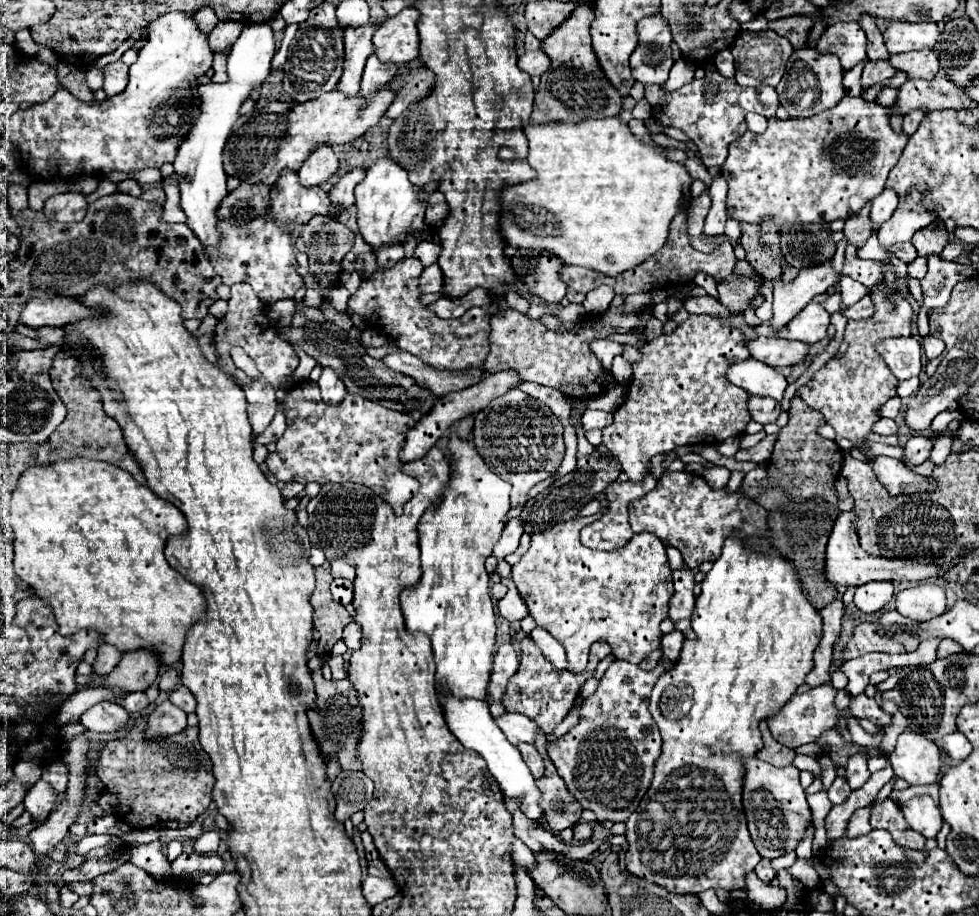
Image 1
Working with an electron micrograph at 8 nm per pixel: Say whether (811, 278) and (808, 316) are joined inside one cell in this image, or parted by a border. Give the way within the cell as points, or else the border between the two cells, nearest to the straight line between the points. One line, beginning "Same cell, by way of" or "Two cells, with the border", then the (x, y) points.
Two cells, with the border (777, 336), (781, 329), (784, 329), (793, 320), (793, 317), (798, 315), (799, 311), (813, 300)

